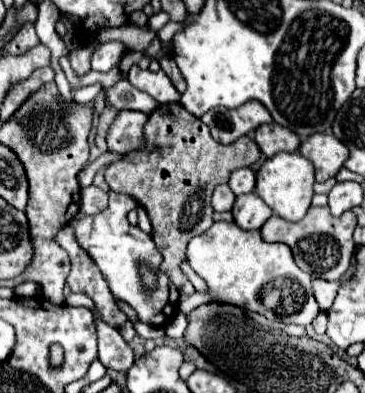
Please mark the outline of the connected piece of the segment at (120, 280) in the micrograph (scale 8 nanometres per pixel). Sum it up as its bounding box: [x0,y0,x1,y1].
[70,190,176,326]

